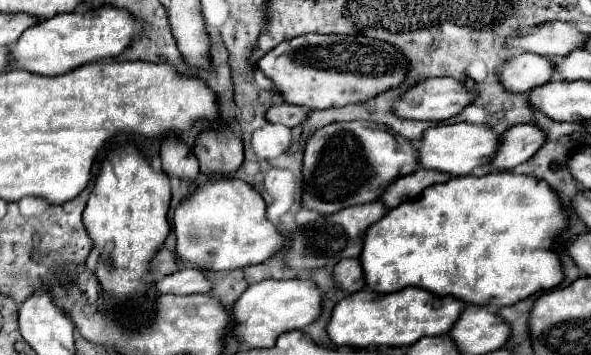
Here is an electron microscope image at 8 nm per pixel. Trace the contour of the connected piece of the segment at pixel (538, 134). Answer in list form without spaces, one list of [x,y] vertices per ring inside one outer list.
[[[532,125],[510,127],[500,135],[500,143],[496,155],[490,159],[490,167],[494,169],[514,169],[516,165],[528,161],[544,143],[544,131]]]

